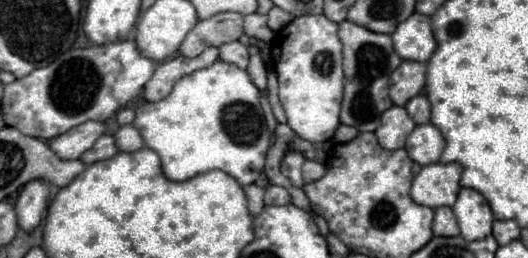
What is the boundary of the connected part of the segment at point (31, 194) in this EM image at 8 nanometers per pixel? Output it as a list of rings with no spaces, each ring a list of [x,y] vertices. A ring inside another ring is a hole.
[[[32,180],[24,186],[20,192],[20,198],[16,200],[16,220],[18,228],[22,232],[34,232],[40,222],[42,214],[48,206],[48,186],[42,180]]]

